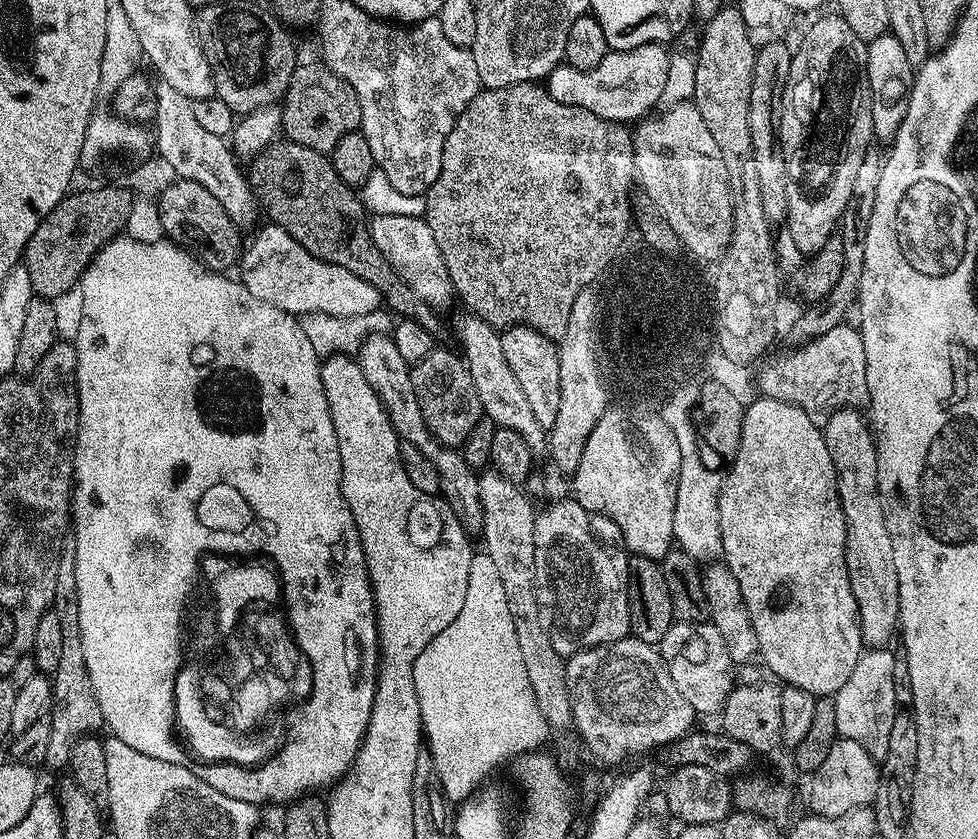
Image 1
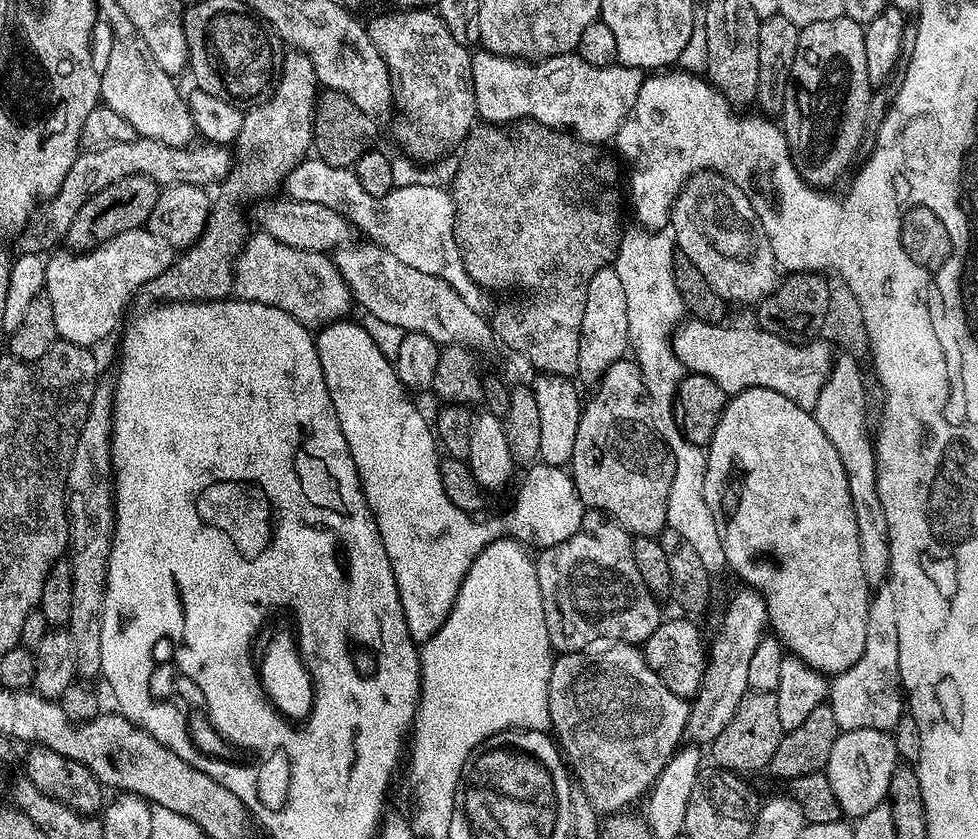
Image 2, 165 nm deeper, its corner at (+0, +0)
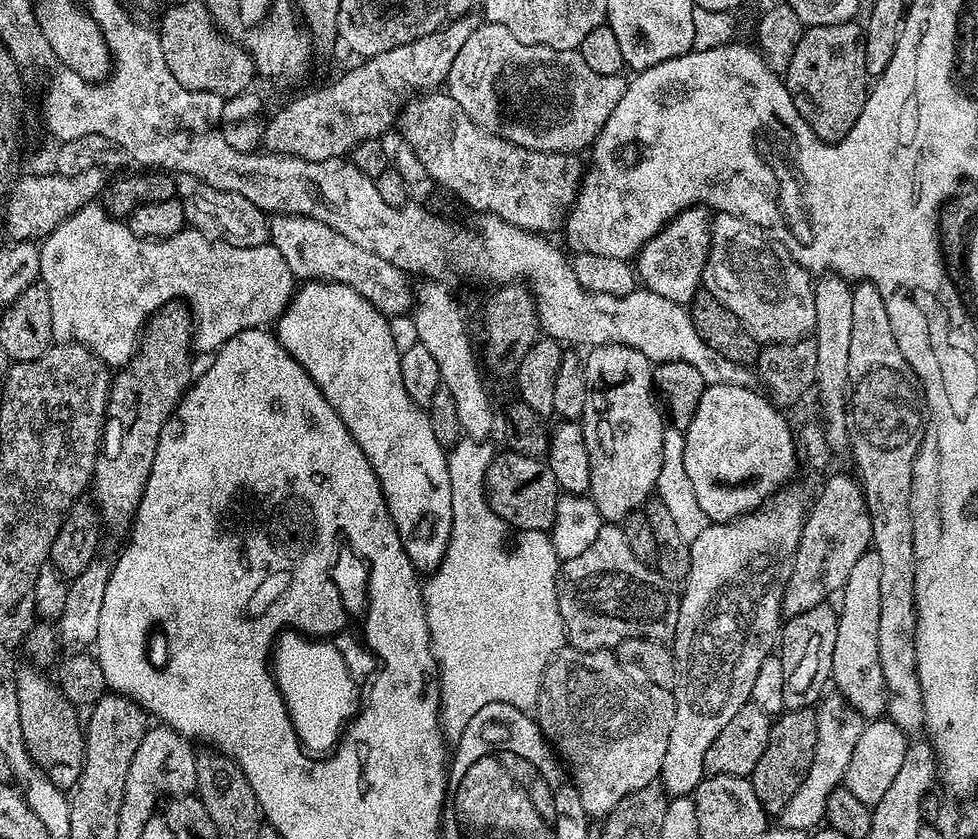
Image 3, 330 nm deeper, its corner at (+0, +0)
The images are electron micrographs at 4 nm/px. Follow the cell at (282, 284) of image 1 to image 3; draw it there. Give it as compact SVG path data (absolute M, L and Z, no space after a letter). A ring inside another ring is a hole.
M93 202L82 206L66 222L56 226L39 245L40 280L50 294L50 326L53 341L62 344L85 344L107 364L119 370L136 354L142 329L148 317L173 302L183 302L192 309L192 342L197 353L215 353L234 334L262 328L279 320L292 301L294 277L286 258L271 242L262 246L230 246L212 240L190 227L165 240L140 240L123 219L108 215L103 206Z

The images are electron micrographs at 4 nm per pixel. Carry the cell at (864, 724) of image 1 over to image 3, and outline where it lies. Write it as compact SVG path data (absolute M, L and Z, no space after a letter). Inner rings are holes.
M869 550L854 562L850 578L846 578L844 591L839 597L834 638L832 680L839 695L865 718L880 718L888 707L886 678L882 676L882 662L878 660L878 613L882 611L882 597L878 585L882 579L882 558Z

